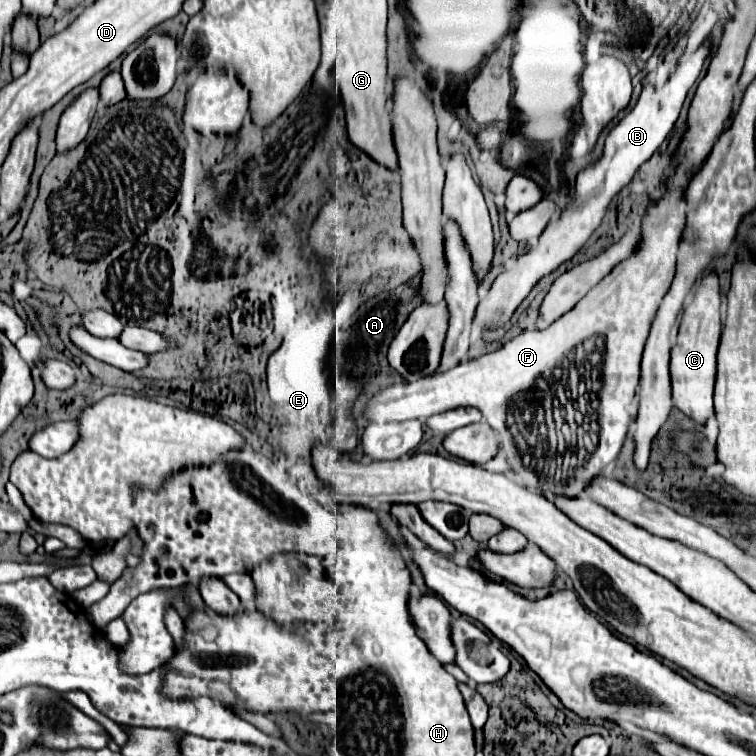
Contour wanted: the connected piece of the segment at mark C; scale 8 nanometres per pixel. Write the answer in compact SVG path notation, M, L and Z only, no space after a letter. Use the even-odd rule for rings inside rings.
M715 273L697 281L693 289L693 299L683 307L677 343L671 349L671 385L673 385L673 405L683 411L689 419L705 425L713 417L713 383L717 365L717 345L721 335L719 321L719 279Z

